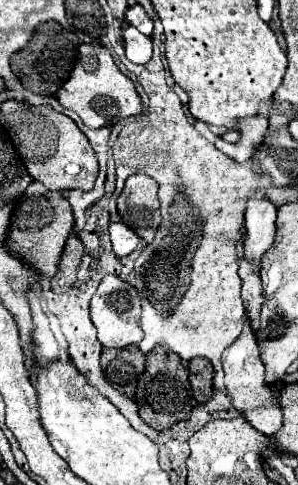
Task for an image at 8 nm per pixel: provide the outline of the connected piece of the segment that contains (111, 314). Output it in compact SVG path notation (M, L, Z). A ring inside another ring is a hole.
M105 276L91 298L91 320L97 328L97 338L105 348L125 348L129 344L139 344L143 340L143 330L139 326L141 298L137 290L123 282L119 276Z

